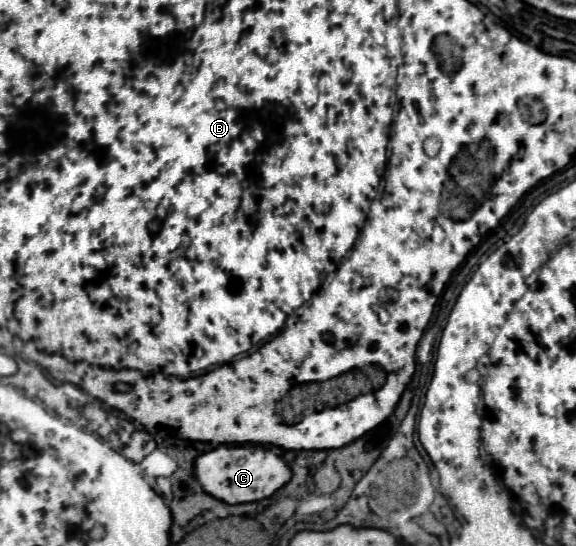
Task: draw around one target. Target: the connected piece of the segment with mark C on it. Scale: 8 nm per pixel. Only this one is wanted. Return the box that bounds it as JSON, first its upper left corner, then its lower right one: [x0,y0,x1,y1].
[193,445,291,505]

